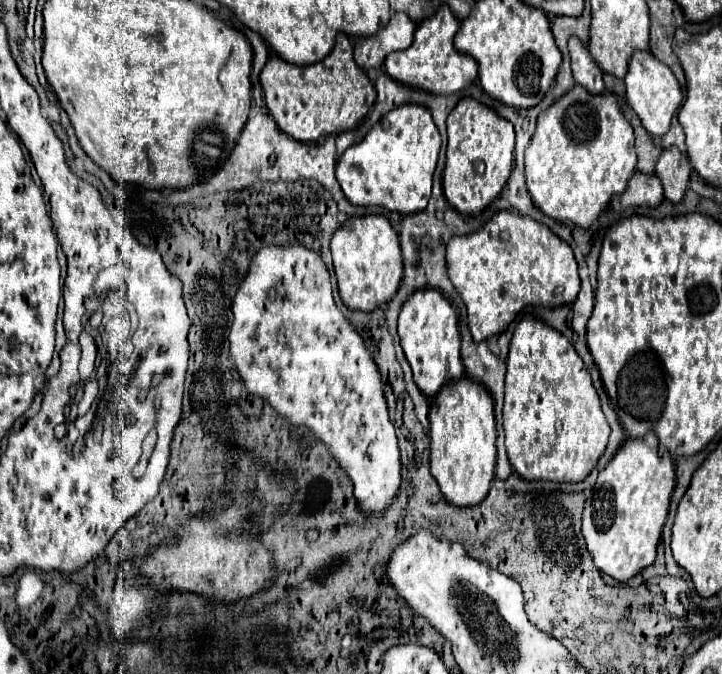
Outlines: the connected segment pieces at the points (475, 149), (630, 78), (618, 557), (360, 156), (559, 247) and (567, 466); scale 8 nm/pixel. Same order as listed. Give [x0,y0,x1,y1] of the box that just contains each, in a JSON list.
[[444,99,514,215],[624,51,682,139],[582,433,676,581],[338,105,440,213],[446,211,578,341],[504,317,610,481]]

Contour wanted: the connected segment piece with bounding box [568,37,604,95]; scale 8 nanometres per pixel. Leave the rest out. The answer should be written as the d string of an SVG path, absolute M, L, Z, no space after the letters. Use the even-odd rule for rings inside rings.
M570 37L568 41L570 49L570 59L572 59L572 77L578 85L582 85L588 93L600 95L604 93L604 81L602 81L602 71L590 57L586 45L578 37Z

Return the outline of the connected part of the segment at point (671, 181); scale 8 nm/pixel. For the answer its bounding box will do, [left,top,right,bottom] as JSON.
[656,147,690,203]

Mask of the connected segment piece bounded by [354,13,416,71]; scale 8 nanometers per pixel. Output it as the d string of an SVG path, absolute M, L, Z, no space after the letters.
M394 13L390 23L382 31L370 37L356 39L354 59L358 67L362 67L364 71L372 67L380 67L388 53L408 49L412 45L414 31L416 31L416 23L410 17L402 13Z

